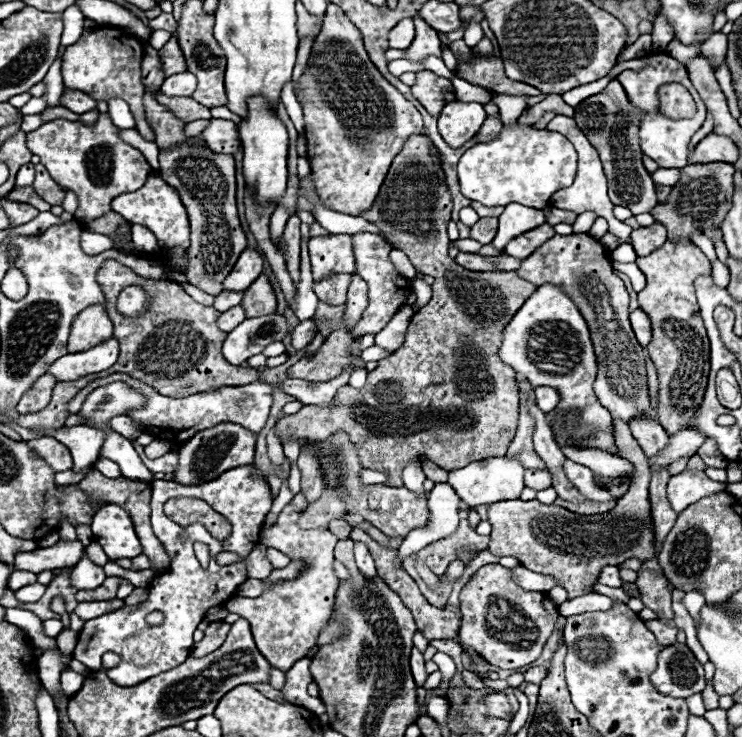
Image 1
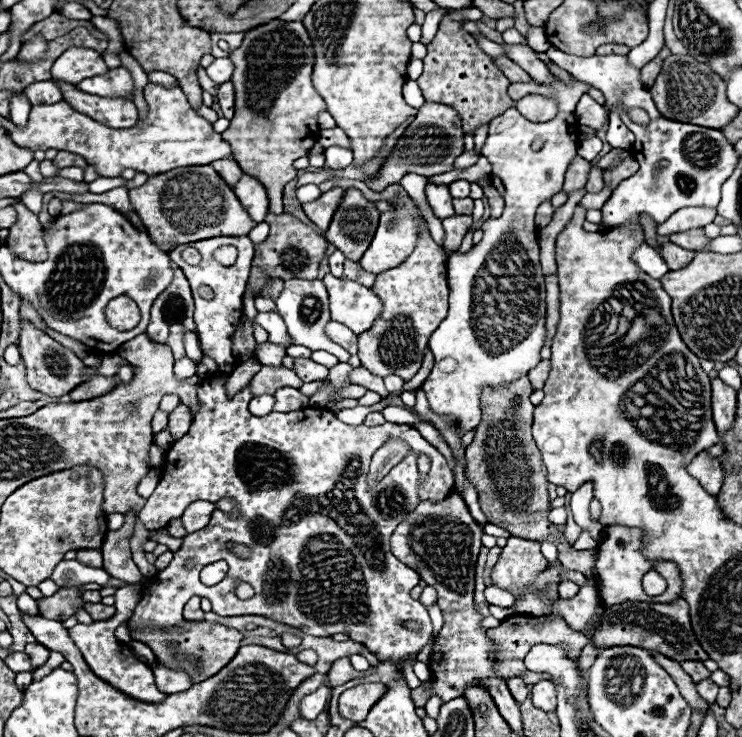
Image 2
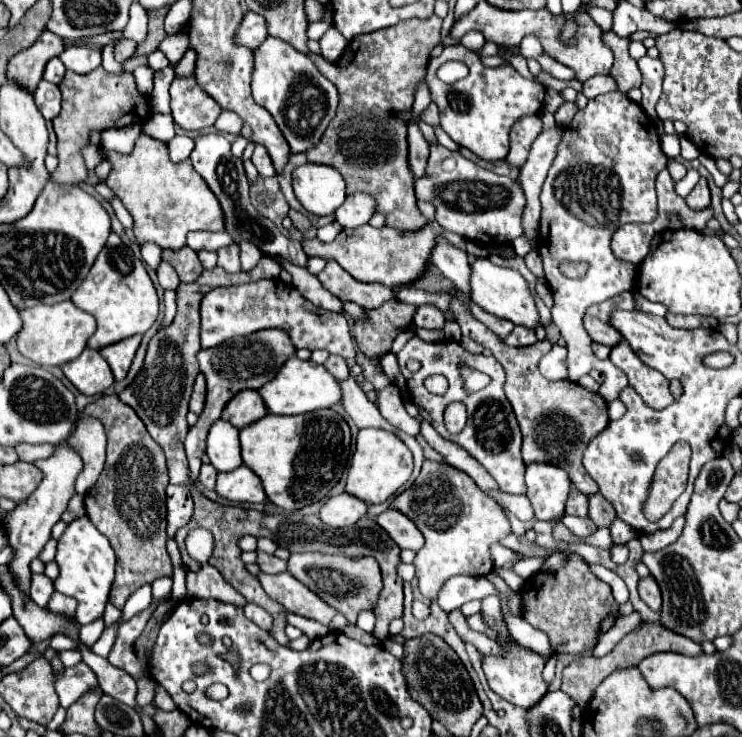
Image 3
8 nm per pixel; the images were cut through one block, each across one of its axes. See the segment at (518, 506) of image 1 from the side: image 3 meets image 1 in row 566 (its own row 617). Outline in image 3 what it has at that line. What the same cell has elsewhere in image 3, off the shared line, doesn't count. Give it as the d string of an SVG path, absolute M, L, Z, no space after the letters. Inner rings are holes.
M566 552L570 556L568 564L554 572L554 574L534 574L526 580L522 596L528 608L526 620L534 626L544 630L550 636L552 650L556 654L576 654L588 648L594 648L600 636L600 622L606 614L616 612L618 604L612 598L610 586L598 580L582 556Z

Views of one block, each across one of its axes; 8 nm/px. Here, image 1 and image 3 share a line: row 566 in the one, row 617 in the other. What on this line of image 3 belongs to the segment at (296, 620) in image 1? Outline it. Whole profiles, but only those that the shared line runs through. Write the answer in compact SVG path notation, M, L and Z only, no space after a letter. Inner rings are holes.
M260 572L258 580L264 592L292 614L316 620L326 626L336 616L336 610L332 606L320 600L320 596L316 596L312 590L304 588L304 584L300 584L290 572L282 572L282 574Z

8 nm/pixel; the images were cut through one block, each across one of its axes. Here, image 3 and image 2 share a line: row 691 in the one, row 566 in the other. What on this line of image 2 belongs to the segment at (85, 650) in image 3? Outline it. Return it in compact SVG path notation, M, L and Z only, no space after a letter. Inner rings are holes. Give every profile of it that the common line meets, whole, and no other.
M132 510L124 514L124 526L116 532L108 532L102 544L102 556L104 556L104 570L118 580L124 580L128 584L138 584L142 580L142 574L138 566L132 562L130 552L130 538L134 534L134 514Z

